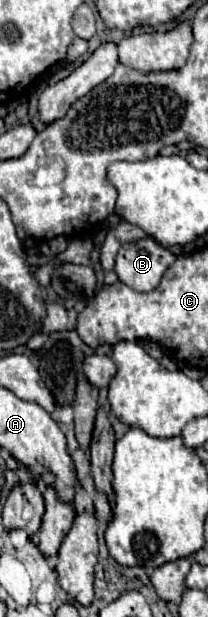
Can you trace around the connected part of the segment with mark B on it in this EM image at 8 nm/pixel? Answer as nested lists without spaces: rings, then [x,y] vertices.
[[[146,237],[120,247],[114,271],[128,287],[136,291],[152,291],[174,261],[176,255],[170,249]]]

